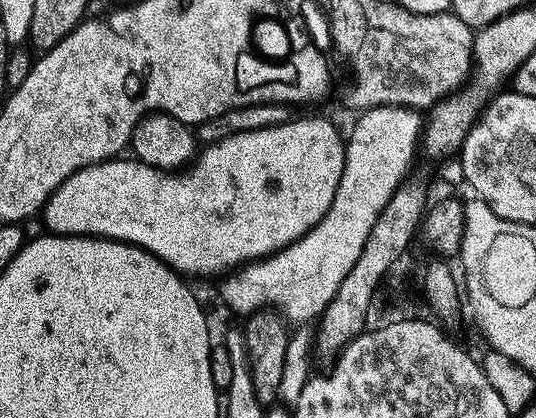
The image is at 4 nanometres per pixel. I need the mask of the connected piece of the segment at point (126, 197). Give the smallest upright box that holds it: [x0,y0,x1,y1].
[43,119,346,277]

